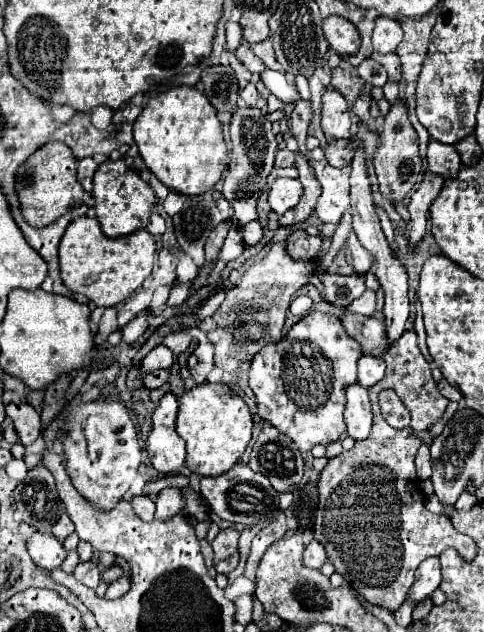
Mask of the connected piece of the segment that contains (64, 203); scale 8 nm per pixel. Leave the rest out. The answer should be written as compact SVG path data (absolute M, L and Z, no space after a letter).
M52 141L52 143L42 145L36 153L32 153L28 157L28 161L24 161L18 167L16 195L18 195L20 211L22 211L24 219L28 221L28 225L46 227L46 225L54 223L58 217L62 217L64 213L68 213L70 209L76 209L82 205L84 189L80 187L80 183L76 179L76 165L78 165L78 161L72 155L70 147L60 141Z

